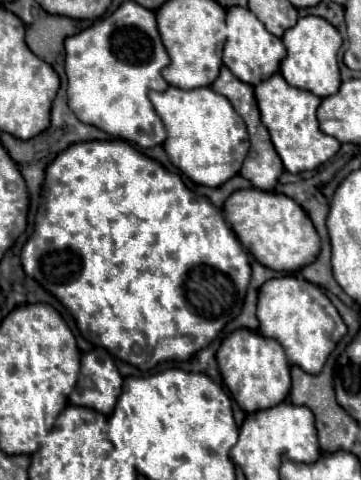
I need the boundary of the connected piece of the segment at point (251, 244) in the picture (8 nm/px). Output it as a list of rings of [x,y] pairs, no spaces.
[[[241,189],[235,191],[223,207],[223,215],[227,225],[235,231],[235,235],[239,237],[241,245],[265,267],[273,269],[273,271],[283,271],[283,273],[297,273],[299,269],[303,269],[303,265],[311,265],[311,261],[315,261],[315,257],[319,255],[321,249],[321,241],[319,235],[311,223],[311,219],[307,217],[307,213],[287,195],[281,193],[267,193],[261,189]]]

